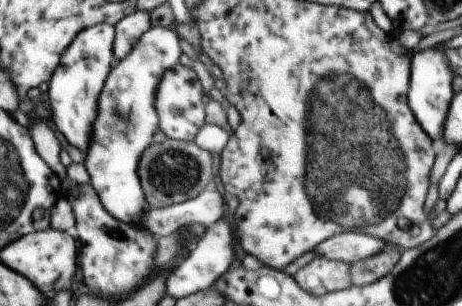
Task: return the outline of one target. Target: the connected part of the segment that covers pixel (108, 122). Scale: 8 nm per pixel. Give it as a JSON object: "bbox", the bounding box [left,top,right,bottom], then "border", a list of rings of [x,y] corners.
{"bbox":[84,27,182,230],"border":[[[152,27],[142,36],[140,42],[126,58],[118,60],[113,65],[113,70],[101,94],[101,107],[94,124],[93,141],[84,160],[84,166],[90,175],[90,182],[98,191],[107,211],[118,220],[139,229],[147,230],[141,221],[147,212],[148,202],[146,202],[146,194],[142,188],[142,180],[138,176],[138,168],[142,155],[153,143],[156,130],[160,129],[161,118],[156,108],[157,88],[169,68],[176,66],[180,58],[182,58],[182,40],[174,29],[172,27]]]}

